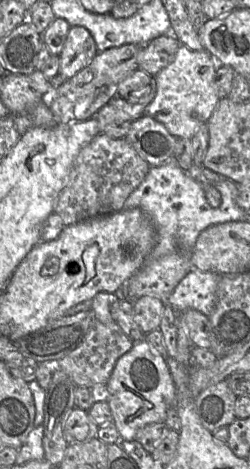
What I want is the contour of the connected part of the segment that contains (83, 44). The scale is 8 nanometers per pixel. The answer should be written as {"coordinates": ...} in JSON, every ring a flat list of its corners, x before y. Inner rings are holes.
{"coordinates":[[71,26,60,53,59,74,70,79,88,66,98,53,90,32,82,26]]}

